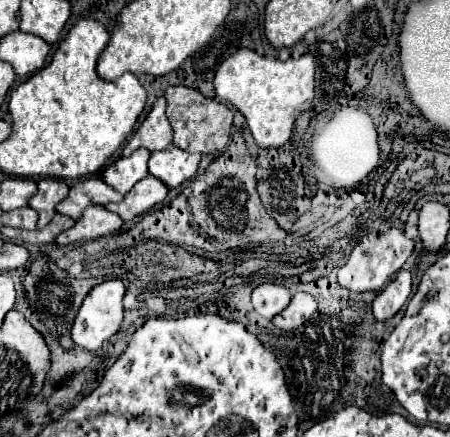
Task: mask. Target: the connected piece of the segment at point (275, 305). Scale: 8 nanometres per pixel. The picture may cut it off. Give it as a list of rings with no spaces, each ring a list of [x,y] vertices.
[[[266,282],[266,284],[260,284],[254,288],[252,306],[260,316],[272,320],[276,314],[280,314],[282,308],[288,306],[290,298],[292,298],[292,294],[286,286]]]

